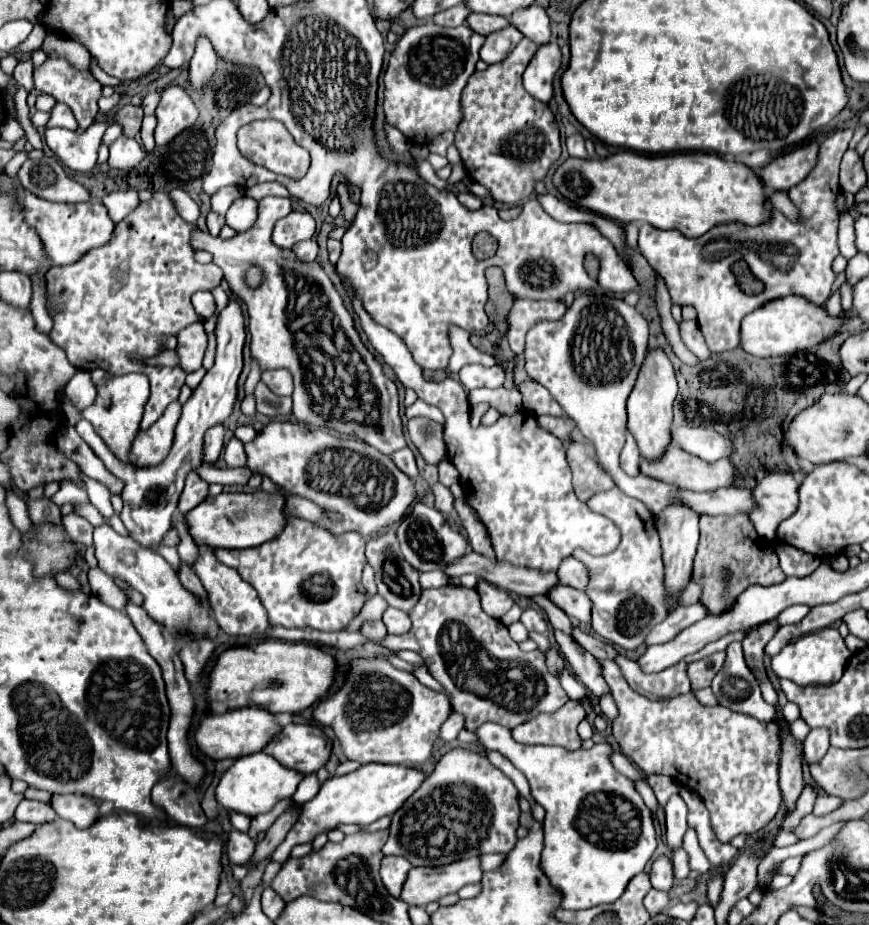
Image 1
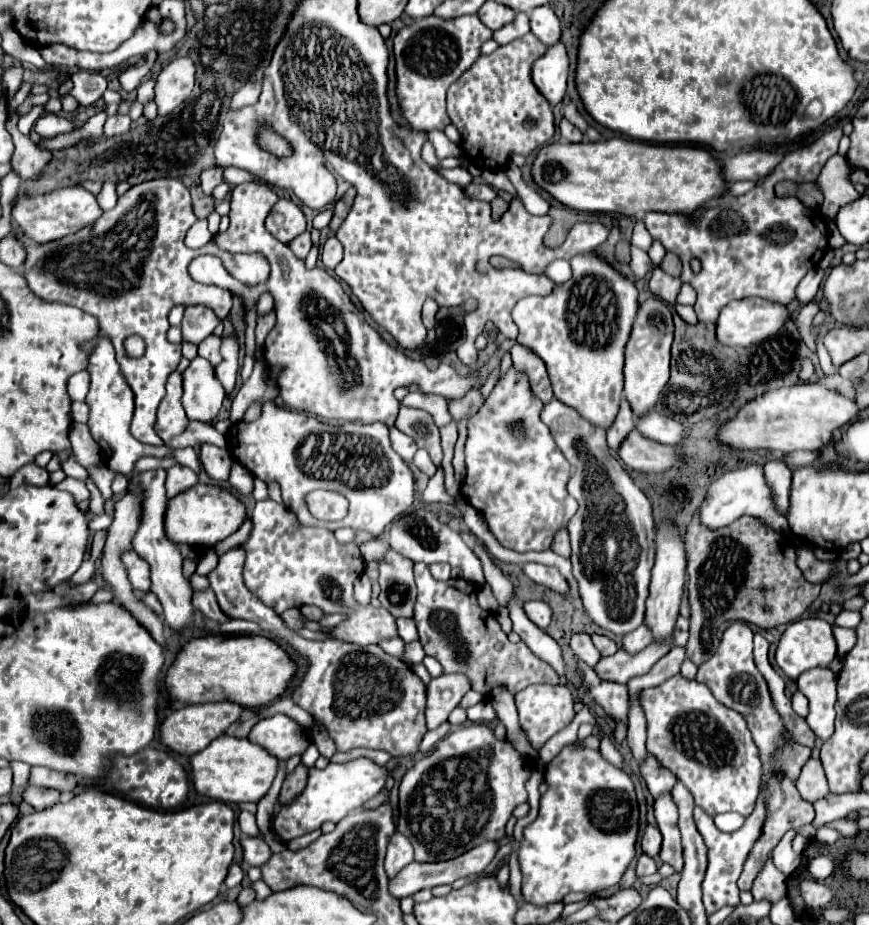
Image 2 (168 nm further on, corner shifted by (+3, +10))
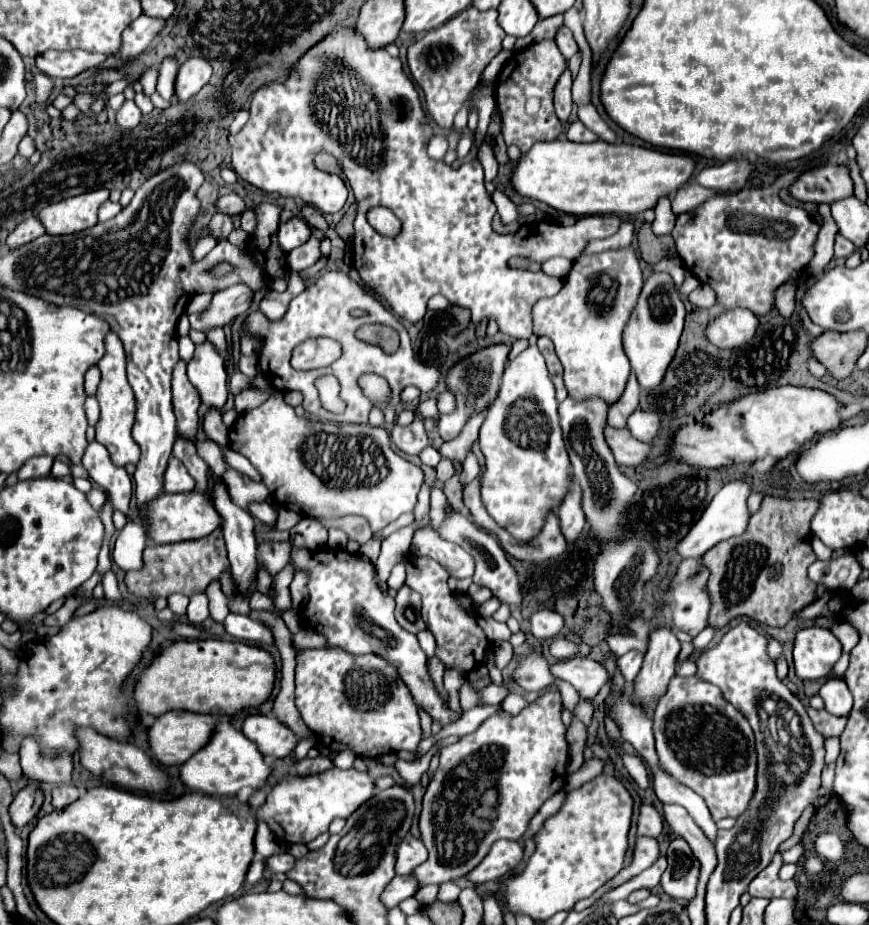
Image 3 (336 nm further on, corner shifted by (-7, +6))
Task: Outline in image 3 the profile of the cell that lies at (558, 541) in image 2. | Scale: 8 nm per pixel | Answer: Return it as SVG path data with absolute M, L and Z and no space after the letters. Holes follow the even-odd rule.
M576 482L572 488L572 494L568 494L568 498L560 504L558 520L560 520L560 530L562 530L562 536L566 538L566 542L568 544L576 542L584 528L584 512L580 506L580 488Z

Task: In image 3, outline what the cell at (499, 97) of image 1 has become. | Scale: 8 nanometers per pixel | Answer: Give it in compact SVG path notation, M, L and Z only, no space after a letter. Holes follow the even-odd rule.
M540 40L524 50L514 52L514 56L504 64L500 80L496 82L496 112L502 122L502 138L506 146L518 146L526 154L538 140L556 140L564 126L558 122L552 106L552 90L556 80L566 68L566 60L560 54L554 40Z

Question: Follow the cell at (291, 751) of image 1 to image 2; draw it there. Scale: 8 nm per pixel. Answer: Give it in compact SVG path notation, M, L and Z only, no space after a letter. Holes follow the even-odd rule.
M284 714L270 716L254 724L248 740L262 746L280 762L282 758L288 760L294 754L302 754L310 744L302 726Z

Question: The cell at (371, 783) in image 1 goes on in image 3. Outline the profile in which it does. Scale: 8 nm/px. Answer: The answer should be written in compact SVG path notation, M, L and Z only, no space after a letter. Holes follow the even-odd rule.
M330 768L320 776L314 774L308 778L288 776L286 782L280 782L268 794L266 804L256 810L256 818L264 820L280 842L308 844L316 836L328 832L328 826L334 818L346 820L352 812L356 812L356 808L368 802L374 796L374 792L374 780L368 776L368 772L360 772L356 768Z

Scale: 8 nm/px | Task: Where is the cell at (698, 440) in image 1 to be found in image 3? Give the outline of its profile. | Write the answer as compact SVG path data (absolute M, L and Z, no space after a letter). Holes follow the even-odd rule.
M636 410L630 418L628 418L628 428L632 432L634 438L642 440L642 442L652 442L658 432L660 432L660 416L654 412L644 412L644 410Z

